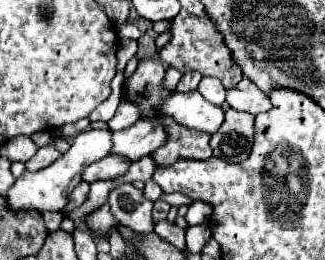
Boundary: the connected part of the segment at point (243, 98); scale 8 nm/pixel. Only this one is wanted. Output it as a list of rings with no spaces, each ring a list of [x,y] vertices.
[[[243,77],[239,81],[239,85],[235,85],[233,89],[227,89],[227,103],[235,111],[247,111],[247,113],[253,113],[253,115],[269,109],[267,95],[263,91],[259,91],[255,87],[255,83],[249,81],[247,77]]]

